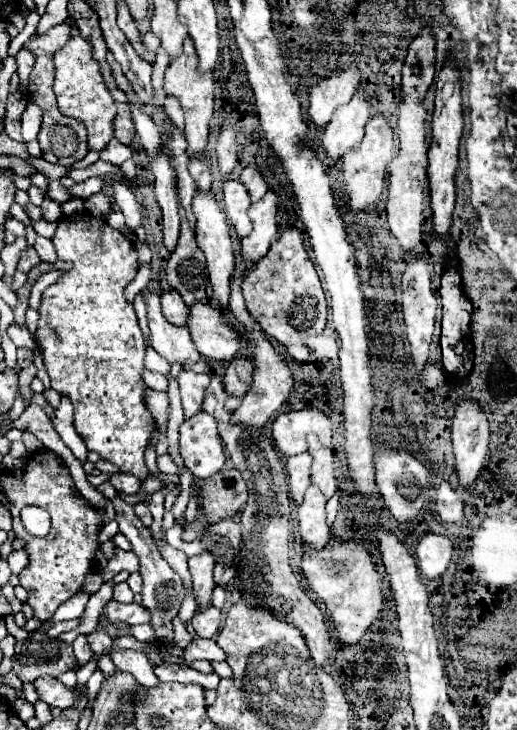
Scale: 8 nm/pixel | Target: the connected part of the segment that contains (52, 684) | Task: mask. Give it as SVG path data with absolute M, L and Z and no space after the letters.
M43 677L43 679L37 679L33 685L37 687L37 693L39 693L41 701L49 703L51 707L69 709L69 707L75 705L75 693L73 693L73 689L67 689L59 679Z

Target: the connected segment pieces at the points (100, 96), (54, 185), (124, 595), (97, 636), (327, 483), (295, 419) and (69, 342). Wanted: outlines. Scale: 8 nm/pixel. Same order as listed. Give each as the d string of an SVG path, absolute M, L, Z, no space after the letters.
M67 19L67 23L71 25L71 39L55 53L57 73L53 89L59 101L59 111L65 113L65 117L83 121L89 133L89 149L101 151L115 137L113 133L113 119L117 115L115 99L103 81L99 63L93 59L89 41L79 35L79 29L73 19Z
M51 181L51 183L49 183L49 197L51 197L53 201L57 201L57 203L65 203L65 201L75 199L75 197L71 195L71 191L69 191L67 187L63 187L59 181Z
M126 582L116 584L113 588L112 599L121 603L132 603L134 598L134 593L129 589Z
M93 631L88 636L89 645L93 653L102 654L104 650L112 646L113 639L108 636L104 631Z
M317 439L309 443L309 451L313 455L313 469L311 469L311 479L313 483L327 495L331 497L335 493L335 465L333 465L333 453L325 449Z
M301 409L283 413L273 423L273 439L277 449L291 457L307 451L307 435L315 433L323 445L331 443L331 421L323 411Z
M79 213L63 217L53 237L59 259L73 261L73 269L67 271L55 285L47 287L41 295L37 341L43 355L43 365L51 377L51 387L67 395L75 407L75 431L83 439L89 451L97 451L103 459L117 465L123 473L145 479L147 467L143 451L155 431L155 419L147 409L143 383L143 359L147 341L139 329L139 321L133 305L125 299L125 287L137 275L137 251L133 241L125 239L117 229L109 227L105 219Z

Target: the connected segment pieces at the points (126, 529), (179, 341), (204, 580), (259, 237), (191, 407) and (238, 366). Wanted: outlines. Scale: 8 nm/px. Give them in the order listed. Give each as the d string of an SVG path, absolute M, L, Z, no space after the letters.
M121 497L113 499L113 505L115 505L115 511L117 511L119 531L131 541L133 553L137 553L137 557L139 557L139 561L141 561L141 569L139 569L139 573L141 573L141 577L143 577L143 591L141 591L143 601L141 601L141 605L143 605L145 609L149 609L149 613L151 613L151 621L149 621L151 627L153 627L153 629L159 629L159 627L165 625L167 621L173 621L173 619L175 619L175 615L177 615L177 611L179 611L179 607L181 607L181 603L183 603L183 599L185 599L185 589L183 589L183 585L181 585L181 577L179 577L179 575L169 567L169 563L161 557L159 549L155 547L155 543L153 543L153 539L151 539L149 529L139 521L139 517L137 517L135 511L133 511L133 507L131 507L129 503L125 503Z
M151 281L145 289L145 303L147 303L147 317L149 317L149 329L151 339L149 345L163 355L171 365L173 363L185 363L185 361L199 361L201 355L197 353L193 339L189 335L187 327L175 327L161 315L161 303L159 303L159 287Z
M203 551L195 557L189 557L189 571L193 575L193 593L197 595L203 609L211 605L211 593L213 593L213 555L209 551Z
M267 191L265 197L249 207L249 219L253 223L253 231L241 239L243 243L243 259L247 263L259 261L271 247L271 243L279 235L277 227L277 211L279 199L273 191Z
M181 371L177 381L179 381L179 389L181 389L185 419L189 419L195 413L199 413L203 407L203 397L205 397L205 389L209 385L209 375L199 375L193 371Z
M237 357L229 363L227 373L225 373L225 391L227 395L235 395L235 397L243 397L249 389L249 381L251 381L251 373L253 373L253 363L249 359Z

